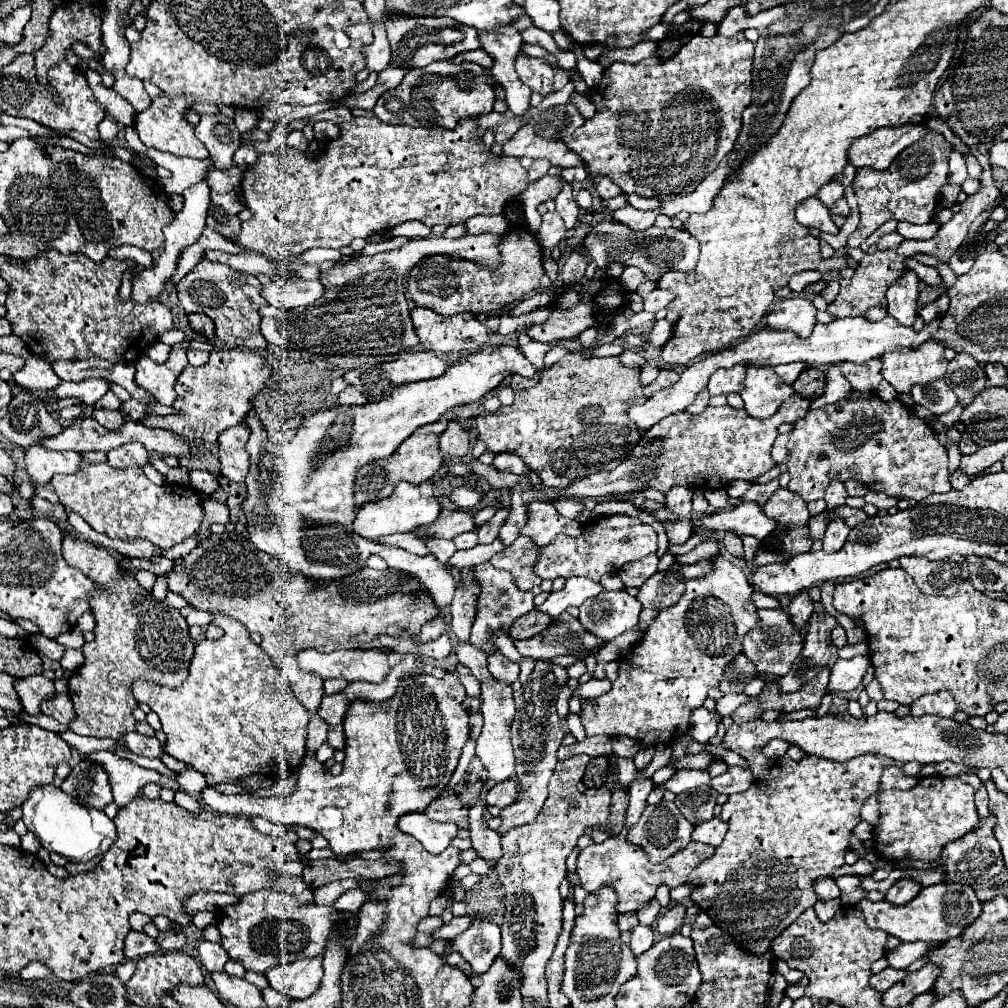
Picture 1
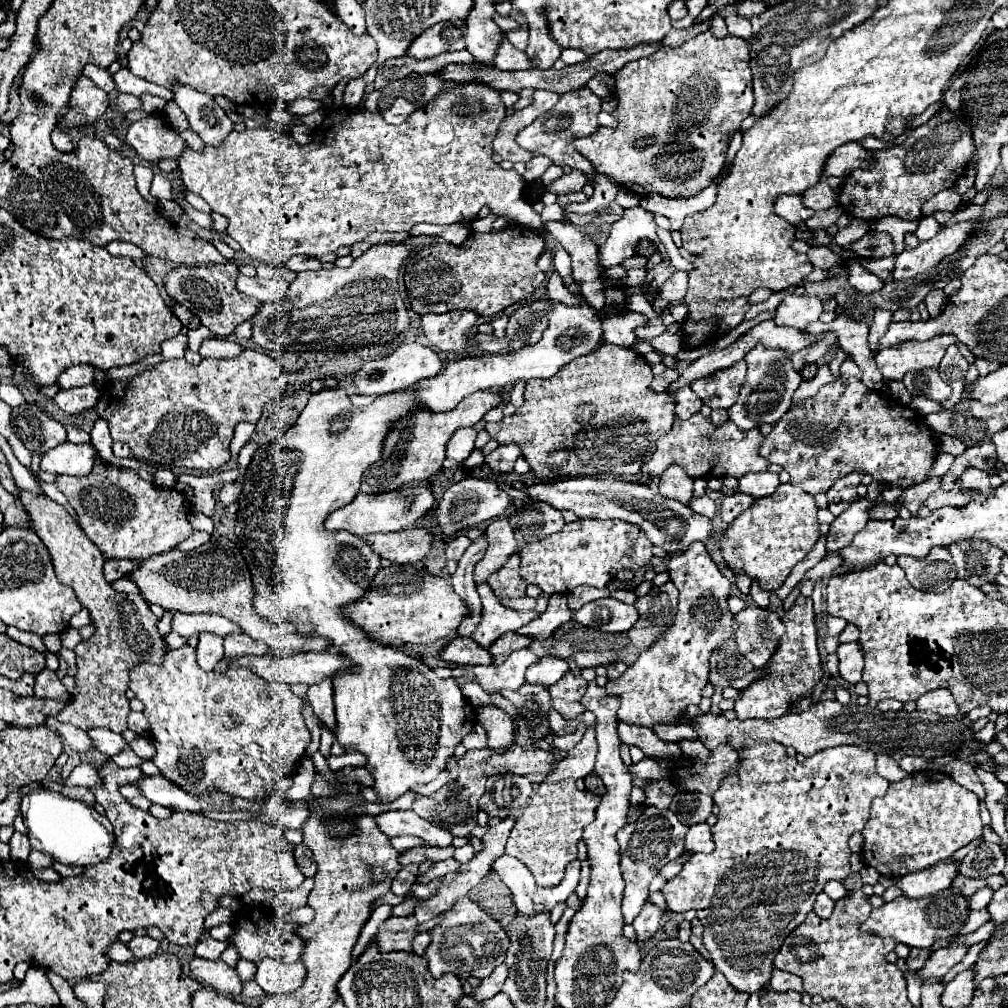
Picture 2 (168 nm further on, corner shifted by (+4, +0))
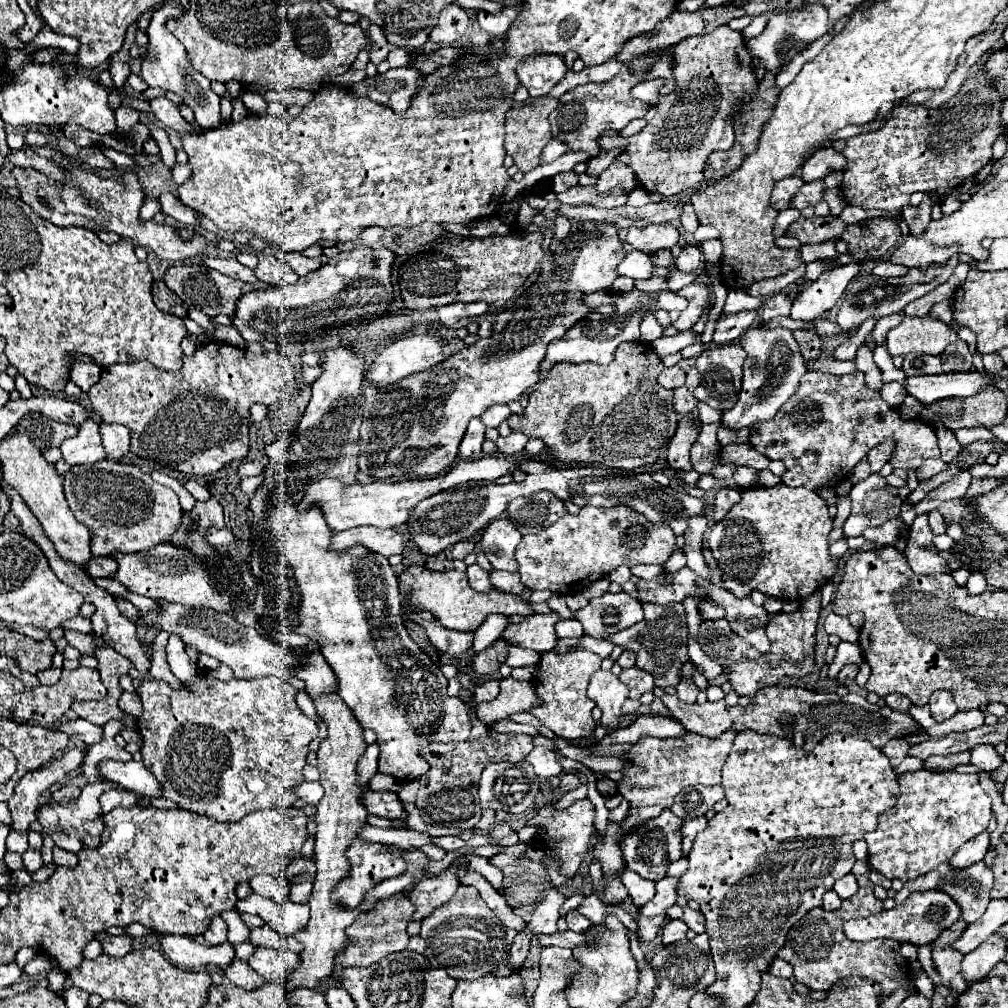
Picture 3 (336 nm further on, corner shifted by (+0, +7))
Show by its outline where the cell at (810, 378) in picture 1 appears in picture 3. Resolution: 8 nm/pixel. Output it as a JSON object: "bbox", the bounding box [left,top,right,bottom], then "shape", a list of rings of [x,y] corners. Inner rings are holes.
{"bbox":[794,328,822,360],"shape":[[[810,328],[810,330],[796,330],[794,332],[794,338],[800,344],[800,350],[802,350],[804,360],[812,360],[812,358],[818,358],[820,356],[820,342],[822,340],[816,334],[814,328]]]}

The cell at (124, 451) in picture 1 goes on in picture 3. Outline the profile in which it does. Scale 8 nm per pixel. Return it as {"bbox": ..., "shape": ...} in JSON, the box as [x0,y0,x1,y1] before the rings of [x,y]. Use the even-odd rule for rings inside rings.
{"bbox":[100,424,130,460],"shape":[[[100,424],[100,432],[102,432],[102,440],[104,440],[104,448],[106,454],[112,460],[120,460],[130,452],[130,432],[126,426],[120,424]]]}

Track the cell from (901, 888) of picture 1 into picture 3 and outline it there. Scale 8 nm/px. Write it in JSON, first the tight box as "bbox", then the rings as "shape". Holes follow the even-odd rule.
{"bbox":[950,830,990,868],"shape":[[[984,830],[978,836],[974,836],[972,840],[968,840],[966,844],[962,844],[962,848],[952,856],[950,864],[956,866],[956,868],[972,866],[972,864],[984,860],[984,856],[988,852],[988,846],[990,846],[990,834]]]}

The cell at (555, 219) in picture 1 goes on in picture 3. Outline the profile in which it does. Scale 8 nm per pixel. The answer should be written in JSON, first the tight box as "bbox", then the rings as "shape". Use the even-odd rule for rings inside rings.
{"bbox":[600,160,638,190],"shape":[[[614,160],[613,163],[604,170],[604,174],[600,176],[600,188],[602,190],[608,190],[608,188],[614,188],[614,186],[622,186],[626,190],[634,188],[634,184],[638,184],[636,180],[636,174],[632,172],[632,168],[620,160]]]}

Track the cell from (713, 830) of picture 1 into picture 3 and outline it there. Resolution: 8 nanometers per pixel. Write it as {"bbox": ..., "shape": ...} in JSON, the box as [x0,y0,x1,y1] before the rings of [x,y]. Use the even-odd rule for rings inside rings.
{"bbox":[682,816,708,856],"shape":[[[698,816],[698,818],[688,818],[682,822],[682,842],[684,842],[684,856],[690,852],[692,848],[692,840],[696,838],[698,832],[702,832],[706,828],[708,820],[706,816]]]}

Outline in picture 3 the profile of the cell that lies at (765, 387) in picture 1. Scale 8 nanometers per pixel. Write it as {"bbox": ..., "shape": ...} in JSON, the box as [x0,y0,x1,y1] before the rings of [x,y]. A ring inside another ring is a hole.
{"bbox":[722,328,806,430],"shape":[[[750,328],[742,334],[740,338],[742,348],[746,350],[748,358],[746,362],[754,362],[756,366],[746,366],[746,380],[742,382],[742,390],[740,390],[740,398],[736,402],[734,408],[730,408],[728,412],[722,414],[722,426],[730,428],[730,430],[742,430],[748,428],[756,422],[762,420],[772,420],[776,416],[776,412],[780,410],[780,406],[794,396],[796,388],[798,388],[798,380],[806,374],[806,366],[798,348],[798,342],[794,340],[792,332],[788,328]],[[764,362],[772,362],[772,372],[766,378],[766,366]]]}

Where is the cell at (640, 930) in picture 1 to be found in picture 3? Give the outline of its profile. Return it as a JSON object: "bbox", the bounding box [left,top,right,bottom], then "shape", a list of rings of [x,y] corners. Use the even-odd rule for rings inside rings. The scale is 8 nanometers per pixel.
{"bbox":[640,878,678,916],"shape":[[[662,878],[656,882],[656,896],[652,898],[652,902],[644,904],[640,908],[640,912],[644,916],[656,916],[656,914],[664,914],[672,904],[676,904],[676,888],[678,888],[678,878]]]}

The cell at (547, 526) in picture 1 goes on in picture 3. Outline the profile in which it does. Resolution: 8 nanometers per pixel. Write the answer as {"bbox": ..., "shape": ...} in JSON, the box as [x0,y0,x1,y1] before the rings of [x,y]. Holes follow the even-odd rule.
{"bbox":[508,492,564,534],"shape":[[[538,492],[534,496],[516,498],[508,504],[508,520],[520,530],[520,534],[538,534],[564,514],[564,502],[550,492]]]}

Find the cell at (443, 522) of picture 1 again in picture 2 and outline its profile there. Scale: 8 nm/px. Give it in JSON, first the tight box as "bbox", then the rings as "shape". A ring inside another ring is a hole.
{"bbox":[364,527,434,565],"shape":[[[410,527],[406,531],[396,533],[366,535],[364,539],[374,547],[374,551],[380,557],[402,565],[426,557],[428,551],[432,549],[434,533],[430,531],[430,527]]]}

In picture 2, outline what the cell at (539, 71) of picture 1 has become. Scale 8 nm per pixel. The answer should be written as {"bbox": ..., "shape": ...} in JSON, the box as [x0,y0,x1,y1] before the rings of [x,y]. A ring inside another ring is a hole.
{"bbox":[494,39,534,71],"shape":[[[506,39],[502,41],[494,65],[502,71],[530,71],[534,69],[534,65],[530,63],[530,59],[526,59],[524,51],[518,51],[512,43],[508,43]]]}

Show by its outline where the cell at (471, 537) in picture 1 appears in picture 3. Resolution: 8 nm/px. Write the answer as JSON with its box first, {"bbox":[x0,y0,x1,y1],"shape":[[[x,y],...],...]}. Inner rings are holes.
{"bbox":[450,540,474,560],"shape":[[[466,540],[466,542],[458,542],[450,548],[450,554],[454,560],[464,560],[470,552],[474,550],[474,542],[472,540]]]}

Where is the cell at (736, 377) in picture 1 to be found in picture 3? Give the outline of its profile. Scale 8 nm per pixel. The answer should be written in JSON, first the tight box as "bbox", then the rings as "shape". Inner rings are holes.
{"bbox":[694,344,746,412],"shape":[[[740,344],[704,348],[704,352],[696,358],[696,364],[694,364],[698,368],[698,372],[700,372],[700,386],[694,390],[694,396],[700,402],[706,402],[708,406],[712,406],[714,410],[720,410],[720,412],[730,410],[738,400],[744,360],[746,360],[746,352],[742,350]]]}

